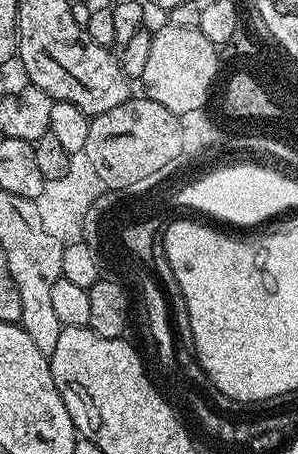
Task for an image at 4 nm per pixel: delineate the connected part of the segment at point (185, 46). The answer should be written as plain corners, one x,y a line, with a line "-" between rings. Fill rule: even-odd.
163,24
163,29
153,30
154,38
152,47
148,51
148,64
144,67
140,84
143,85
145,96
151,97
156,103
168,107
168,111
179,115
190,115
195,106
199,105
206,94
211,74
214,72
214,55
218,49
203,35
199,29
192,27
176,27
175,25

